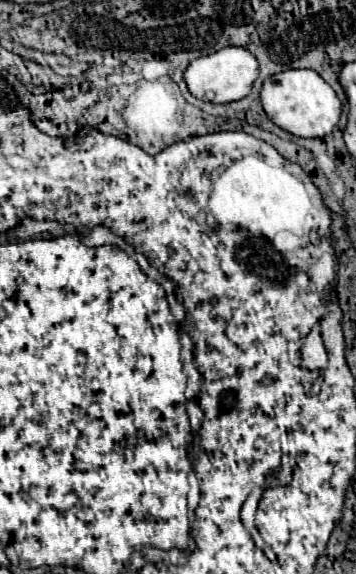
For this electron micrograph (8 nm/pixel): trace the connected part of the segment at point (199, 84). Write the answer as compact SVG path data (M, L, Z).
M227 46L219 52L193 60L185 72L185 82L195 98L213 104L227 104L243 100L251 92L257 76L259 76L257 58L253 58L253 54L249 54L249 50L241 46Z

